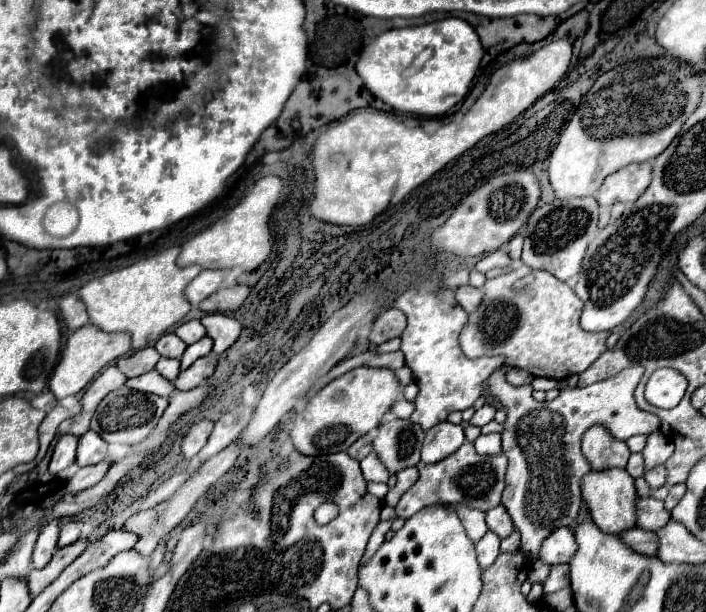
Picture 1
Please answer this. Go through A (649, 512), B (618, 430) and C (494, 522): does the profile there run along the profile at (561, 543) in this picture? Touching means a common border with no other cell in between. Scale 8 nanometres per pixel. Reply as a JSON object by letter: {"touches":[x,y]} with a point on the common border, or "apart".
{"A":"apart","B":{"touches":[550,534]},"C":"apart"}

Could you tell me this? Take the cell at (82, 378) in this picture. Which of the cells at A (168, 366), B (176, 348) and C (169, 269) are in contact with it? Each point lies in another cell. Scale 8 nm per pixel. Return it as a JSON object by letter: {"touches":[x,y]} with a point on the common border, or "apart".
{"A":"apart","B":"apart","C":{"touches":[114,332]}}

